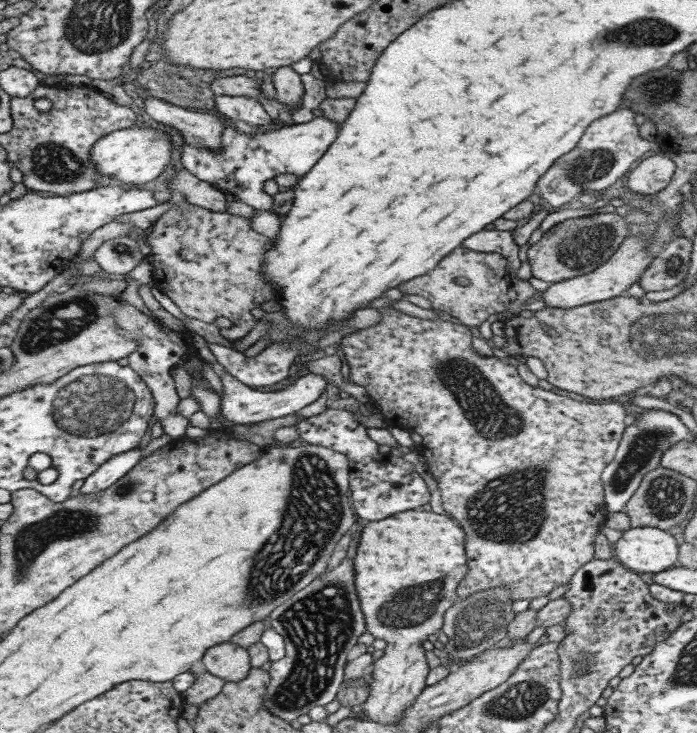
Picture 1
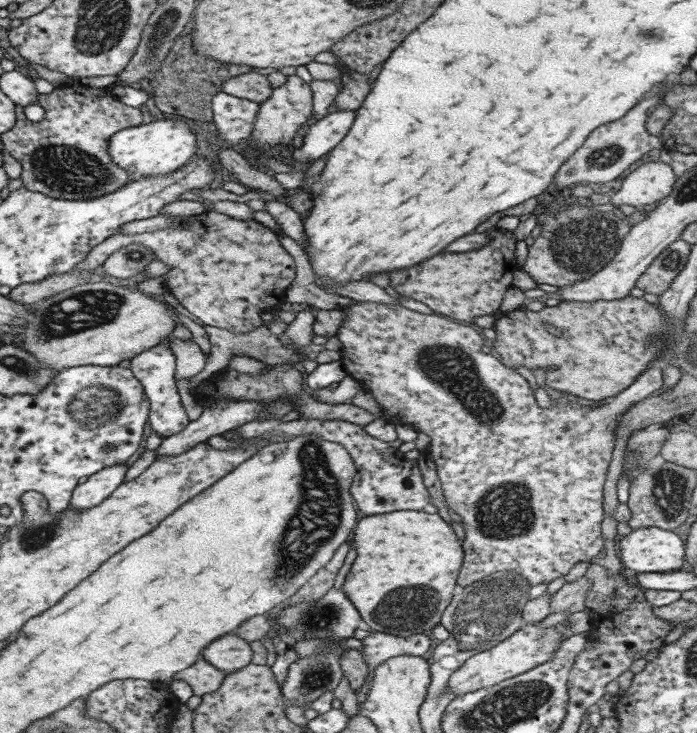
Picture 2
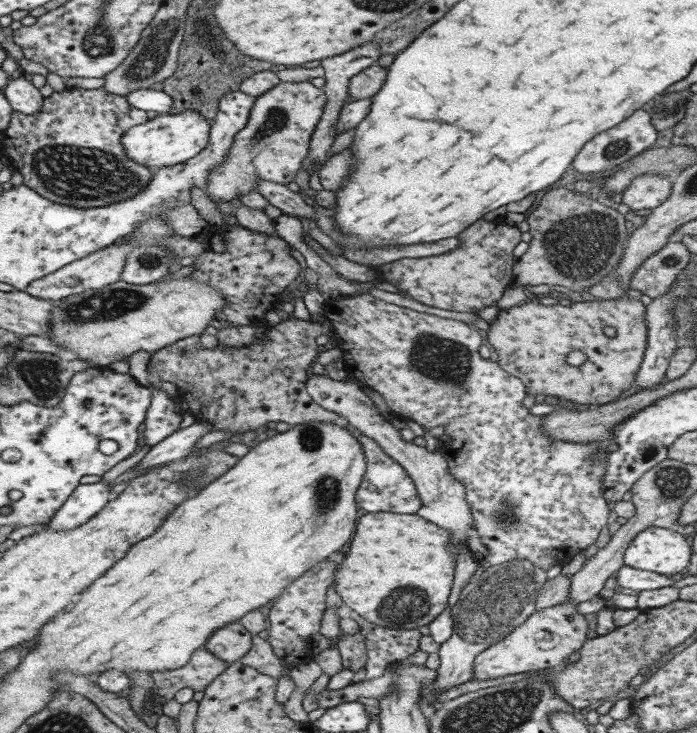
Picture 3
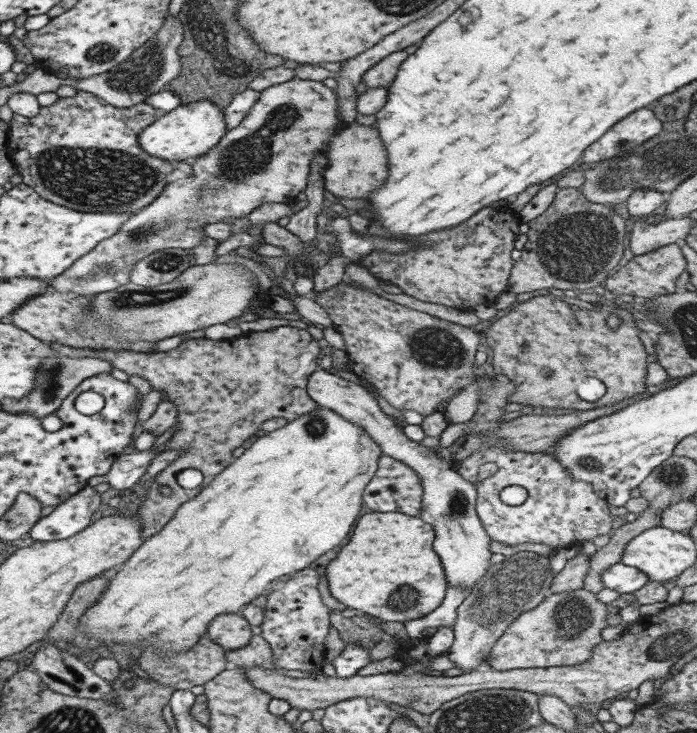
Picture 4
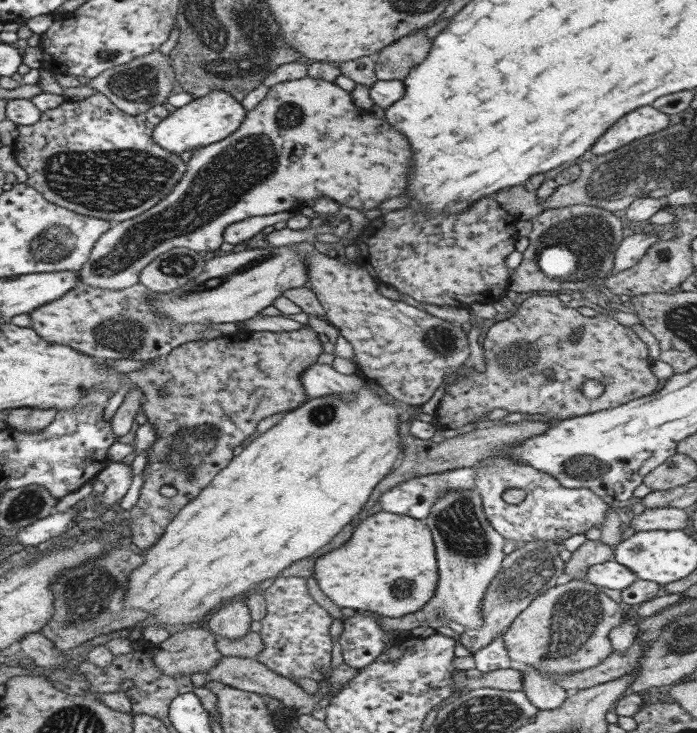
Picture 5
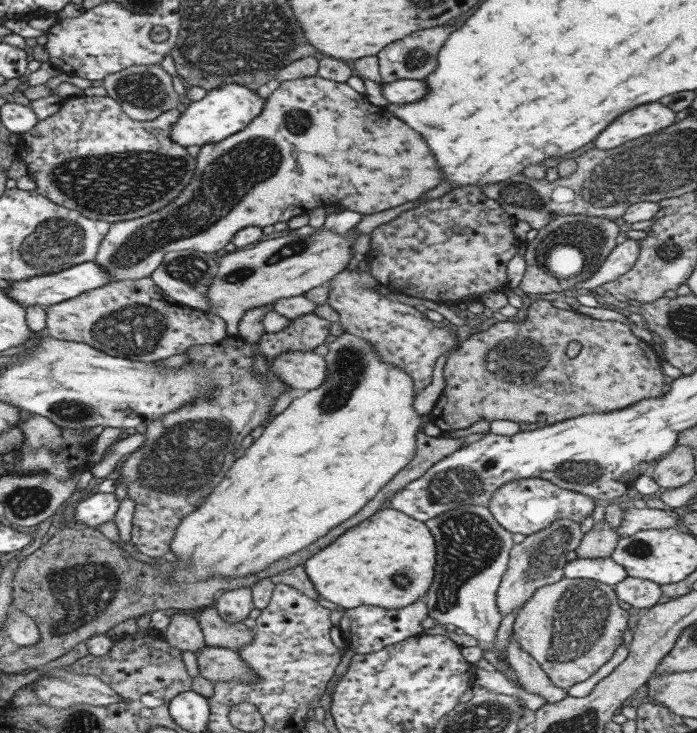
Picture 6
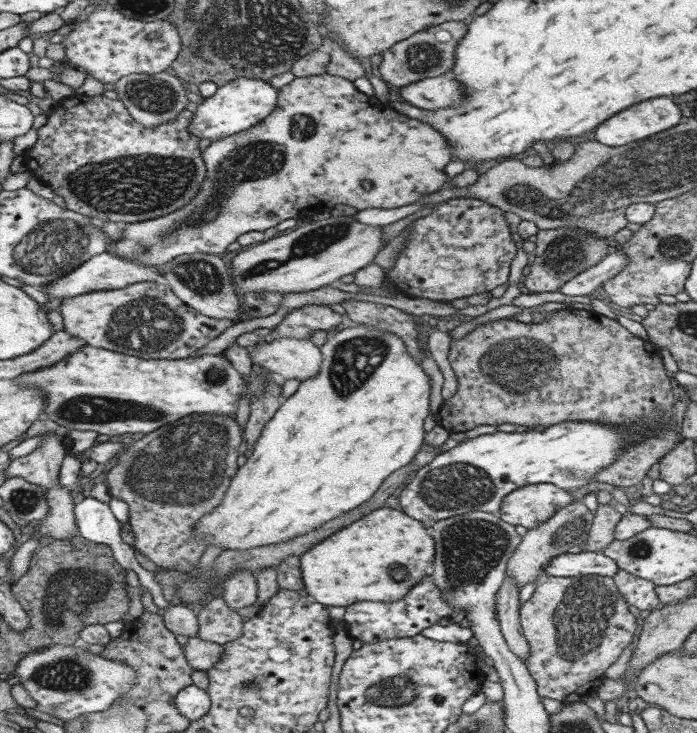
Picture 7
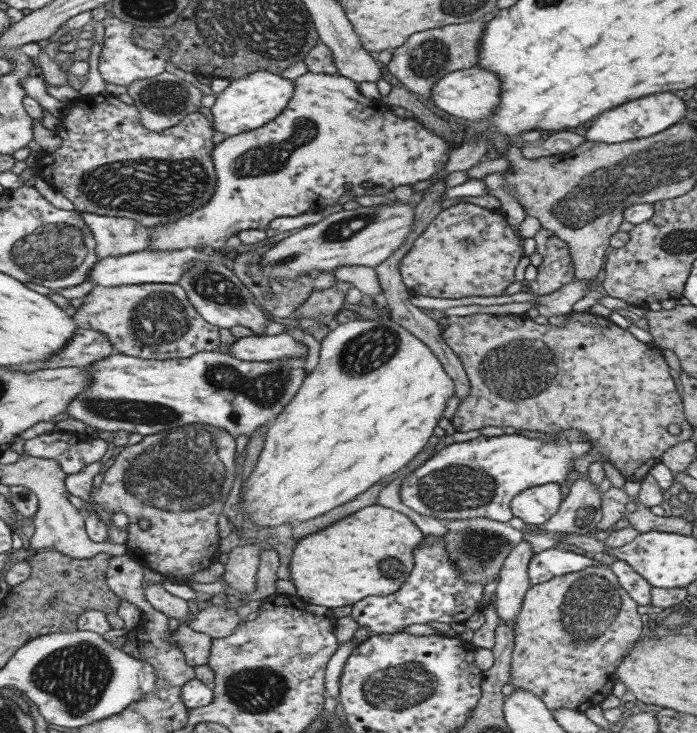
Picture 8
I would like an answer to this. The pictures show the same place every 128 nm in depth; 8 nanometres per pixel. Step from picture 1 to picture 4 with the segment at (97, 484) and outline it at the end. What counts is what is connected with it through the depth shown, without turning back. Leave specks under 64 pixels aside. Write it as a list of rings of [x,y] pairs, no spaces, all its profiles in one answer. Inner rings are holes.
[[[85,485],[51,513],[36,520],[28,530],[28,537],[37,542],[69,538],[91,523],[91,515],[99,504],[99,492]]]

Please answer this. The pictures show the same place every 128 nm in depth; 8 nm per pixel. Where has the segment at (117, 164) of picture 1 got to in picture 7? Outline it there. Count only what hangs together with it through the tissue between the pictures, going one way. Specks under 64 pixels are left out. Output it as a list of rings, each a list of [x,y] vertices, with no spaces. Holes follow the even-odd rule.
[[[245,77],[236,78],[224,85],[219,85],[211,96],[197,104],[195,111],[191,114],[188,131],[199,139],[219,140],[261,122],[261,119],[273,110],[275,102],[277,102],[277,89],[269,85],[267,81]]]

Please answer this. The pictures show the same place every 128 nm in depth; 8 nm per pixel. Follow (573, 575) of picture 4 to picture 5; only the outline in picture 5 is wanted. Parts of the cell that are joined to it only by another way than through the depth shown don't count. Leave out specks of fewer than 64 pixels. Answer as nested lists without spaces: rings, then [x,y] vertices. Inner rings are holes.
[[[585,539],[585,541],[573,551],[564,562],[563,573],[569,575],[571,579],[583,579],[585,569],[590,566],[611,561],[613,556],[613,546]]]

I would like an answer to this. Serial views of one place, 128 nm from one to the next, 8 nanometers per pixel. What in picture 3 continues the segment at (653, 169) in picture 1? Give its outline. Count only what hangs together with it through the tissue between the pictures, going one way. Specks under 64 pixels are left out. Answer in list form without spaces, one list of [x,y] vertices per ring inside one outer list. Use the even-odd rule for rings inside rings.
[[[642,175],[626,184],[622,203],[633,211],[657,208],[670,196],[672,180],[656,175]]]

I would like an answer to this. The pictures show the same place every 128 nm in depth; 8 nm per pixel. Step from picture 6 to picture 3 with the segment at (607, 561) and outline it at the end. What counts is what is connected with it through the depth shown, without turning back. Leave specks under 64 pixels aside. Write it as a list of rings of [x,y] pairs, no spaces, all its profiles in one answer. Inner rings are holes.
[[[630,566],[622,567],[614,572],[615,584],[621,588],[630,588],[635,591],[646,591],[661,587],[671,587],[674,582],[669,576],[663,576],[651,571],[637,570]]]

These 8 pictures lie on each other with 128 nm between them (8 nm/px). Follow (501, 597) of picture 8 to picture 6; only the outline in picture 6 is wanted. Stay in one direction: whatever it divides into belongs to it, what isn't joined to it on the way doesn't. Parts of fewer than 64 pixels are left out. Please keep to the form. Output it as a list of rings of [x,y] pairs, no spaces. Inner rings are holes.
[[[509,635],[506,645],[506,662],[515,672],[520,687],[526,692],[535,693],[547,703],[555,703],[566,696],[566,690],[551,685],[538,663],[519,647],[519,643]]]

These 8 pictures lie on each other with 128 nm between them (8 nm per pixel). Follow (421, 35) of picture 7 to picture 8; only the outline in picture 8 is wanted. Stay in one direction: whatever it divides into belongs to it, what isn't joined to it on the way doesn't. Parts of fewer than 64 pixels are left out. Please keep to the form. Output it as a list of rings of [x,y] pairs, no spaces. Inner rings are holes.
[[[486,18],[461,24],[446,24],[411,34],[401,46],[392,51],[390,61],[386,64],[387,71],[411,92],[416,92],[429,101],[431,86],[445,74],[477,64],[477,52],[481,34],[485,30],[485,21]]]

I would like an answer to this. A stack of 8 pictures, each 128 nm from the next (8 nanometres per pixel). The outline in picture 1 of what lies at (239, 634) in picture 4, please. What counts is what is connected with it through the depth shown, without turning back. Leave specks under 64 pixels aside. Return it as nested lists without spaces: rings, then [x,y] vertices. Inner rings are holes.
[[[229,641],[205,650],[200,659],[208,674],[224,682],[239,682],[250,670],[248,653]]]

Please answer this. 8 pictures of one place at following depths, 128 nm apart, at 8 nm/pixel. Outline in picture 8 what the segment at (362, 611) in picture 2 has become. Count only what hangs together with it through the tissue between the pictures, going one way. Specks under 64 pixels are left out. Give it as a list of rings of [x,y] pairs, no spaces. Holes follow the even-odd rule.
[[[378,504],[365,506],[295,543],[289,561],[293,594],[309,604],[325,606],[328,610],[337,606],[352,606],[368,596],[391,594],[399,589],[413,568],[413,547],[421,541],[423,534],[407,516]]]

